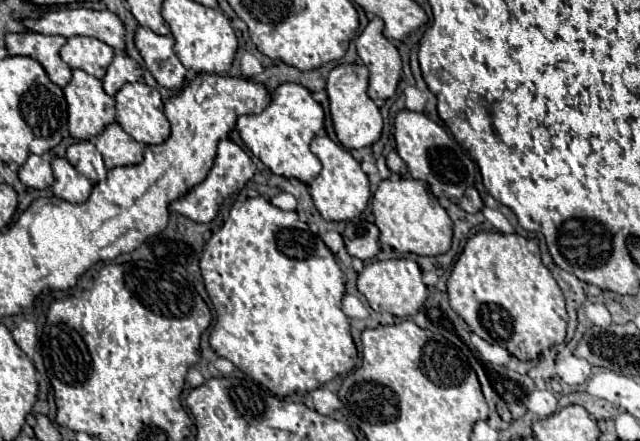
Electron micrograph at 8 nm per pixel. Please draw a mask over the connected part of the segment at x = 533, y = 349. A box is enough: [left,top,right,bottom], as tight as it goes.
[447,233,567,361]

